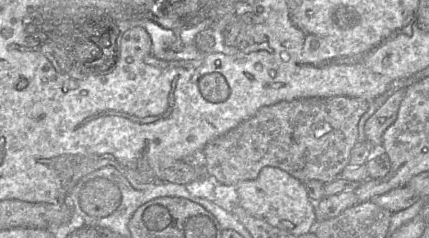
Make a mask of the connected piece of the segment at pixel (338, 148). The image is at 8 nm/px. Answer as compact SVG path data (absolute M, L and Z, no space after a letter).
M334 96L299 98L261 107L252 117L204 146L200 153L202 170L225 185L255 179L266 166L278 167L303 183L309 180L331 182L348 166L351 150L358 143L358 123L369 103L370 100L362 97Z

